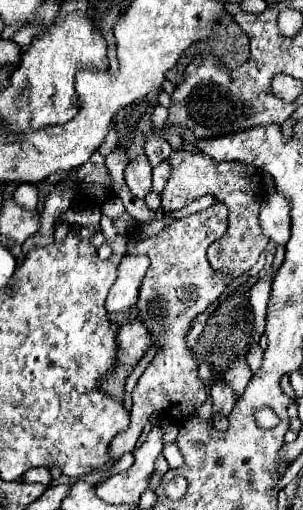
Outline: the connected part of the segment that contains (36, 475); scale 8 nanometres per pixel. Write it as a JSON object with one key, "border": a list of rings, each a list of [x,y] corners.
{"border":[[[40,466],[40,468],[34,468],[34,470],[28,470],[24,476],[22,476],[22,480],[24,482],[38,482],[38,484],[44,484],[44,486],[48,486],[50,484],[50,470],[48,468],[44,468],[44,466]]]}

